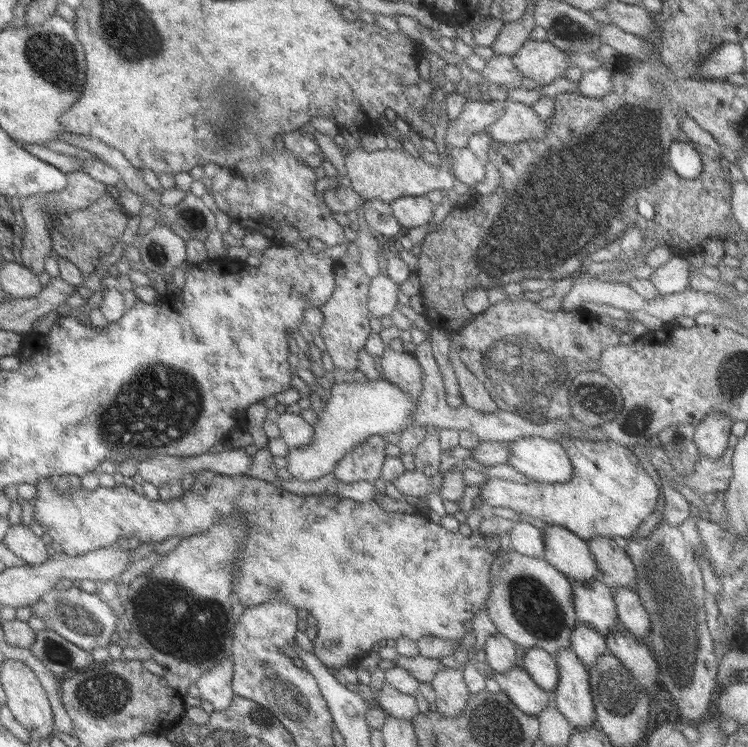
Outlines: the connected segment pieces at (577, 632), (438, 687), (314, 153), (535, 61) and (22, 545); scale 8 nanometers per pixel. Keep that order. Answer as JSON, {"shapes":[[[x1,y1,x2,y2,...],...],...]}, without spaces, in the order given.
{"shapes":[[[576,624,570,635,569,649,586,668,591,668,597,662,596,658,606,652,606,640,587,626]],[[441,668,430,684,434,692,435,712,445,718,459,716,470,695,463,684,461,668]],[[299,128,293,132,285,132,283,138,286,150,306,166,317,170,325,163,326,157,315,139,313,130]],[[528,39,511,57,521,81,516,88,539,90,557,77,563,77,570,59,547,41]],[[12,525,4,539,5,546,29,565,41,565,49,559,48,540,33,534,29,526]]]}

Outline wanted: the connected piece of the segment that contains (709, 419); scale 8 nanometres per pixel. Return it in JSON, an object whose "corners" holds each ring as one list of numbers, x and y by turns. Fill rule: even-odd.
{"corners":[[711,412,695,424,693,444,700,458,715,460,723,454,727,447,727,436,729,436,731,424,731,420,719,412]]}

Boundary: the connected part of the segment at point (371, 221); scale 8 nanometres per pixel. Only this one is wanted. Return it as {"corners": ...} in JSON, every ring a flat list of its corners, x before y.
{"corners":[[371,199,364,208,364,218,371,230,375,230,388,240,394,240,405,234,403,226,391,216,388,203]]}

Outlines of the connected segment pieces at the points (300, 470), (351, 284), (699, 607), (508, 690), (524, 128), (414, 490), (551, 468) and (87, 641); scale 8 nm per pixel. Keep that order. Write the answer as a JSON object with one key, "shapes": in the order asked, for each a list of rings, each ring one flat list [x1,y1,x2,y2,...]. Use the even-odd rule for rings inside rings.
{"shapes":[[[379,378,364,383,338,383,332,387,325,402,325,409,317,414,318,421,314,423,315,444,288,449,285,456,288,463,286,470,297,480,311,482,329,476,346,454,371,436,396,439,409,425,416,400,394,383]],[[354,242,349,245,347,254,336,262,336,287,331,299,320,308,324,317,323,325,318,329,326,345,326,352,332,359,334,366,347,372,357,370,359,351,366,346,367,339,371,336,369,326,369,289,371,278,361,266,361,254]],[[664,523,657,524,645,538,635,540,631,536,623,547,634,565,635,592,649,617,647,645,658,666,660,690,668,692,681,721,695,725,709,708,718,665,705,624,705,590,700,568,678,528]],[[519,667,494,673,492,679,517,710,525,715,537,716,551,700,551,693,539,688,529,675]],[[511,101,504,102,502,107,503,113,482,130,493,141,515,144,545,135,547,122,539,120,530,106]],[[403,471,392,480,392,484,401,496,407,495,408,499,411,497,425,498,429,493,438,495,443,473,445,472,437,472,429,477,422,472]],[[516,438,507,442,507,464,538,483,564,483,571,477,571,464,562,446,544,438]],[[71,587,67,590,52,589,46,591,33,606,33,615,45,623,46,628,57,632,72,644,91,653,96,648,107,648,111,636,117,630,117,613,97,593,90,593,81,588]]]}

